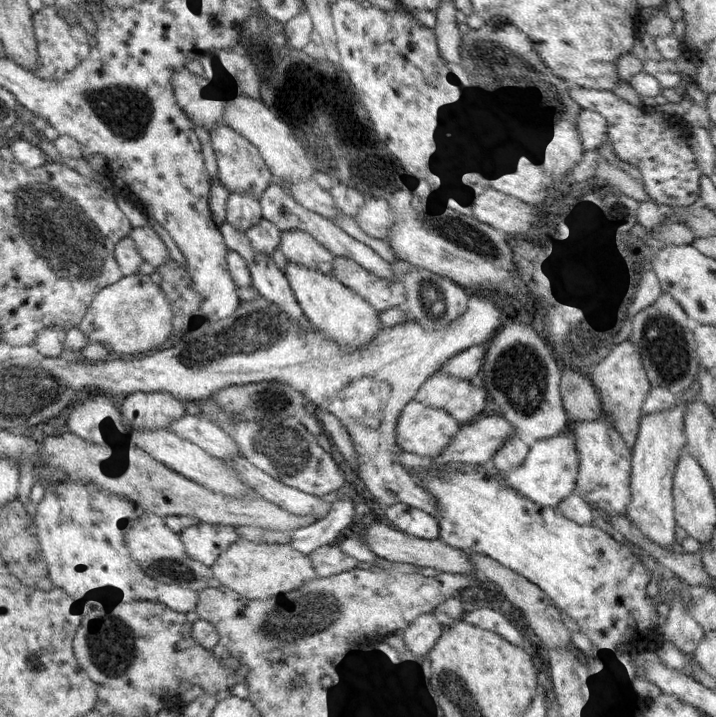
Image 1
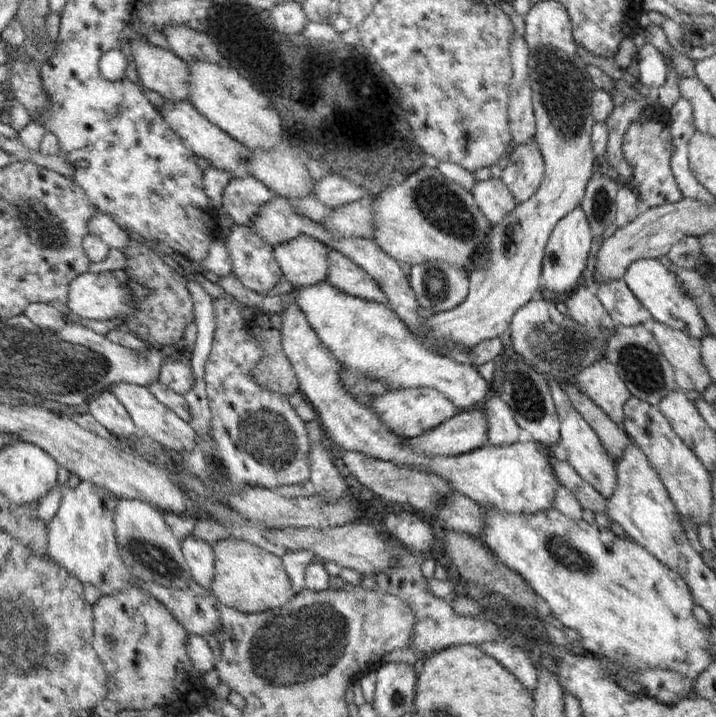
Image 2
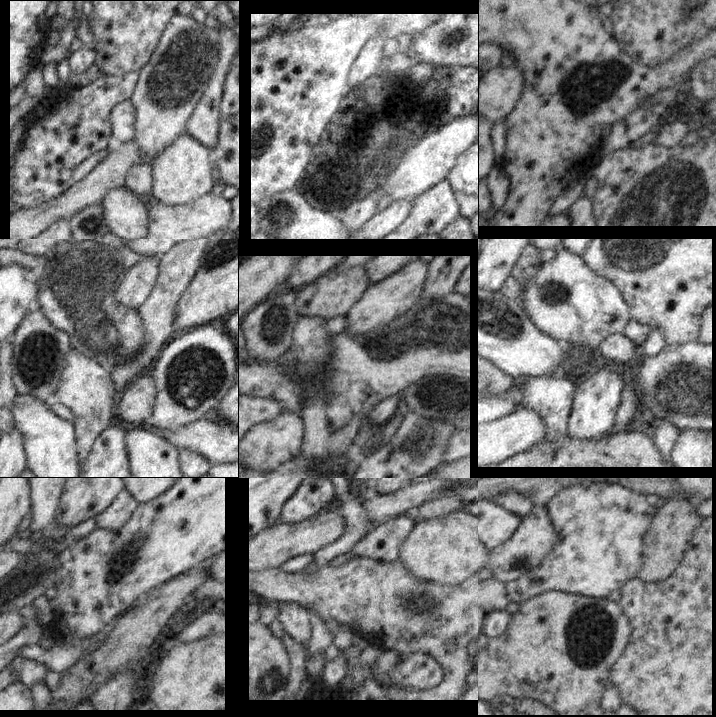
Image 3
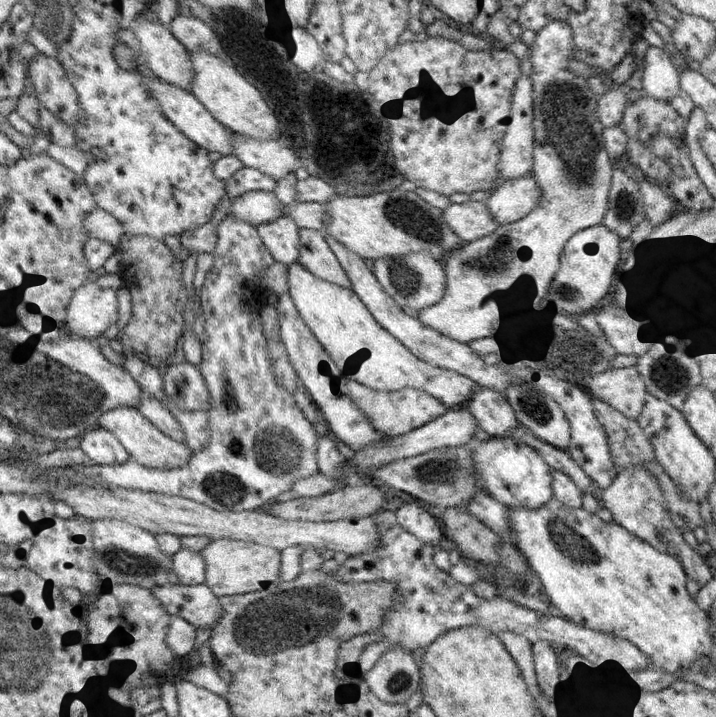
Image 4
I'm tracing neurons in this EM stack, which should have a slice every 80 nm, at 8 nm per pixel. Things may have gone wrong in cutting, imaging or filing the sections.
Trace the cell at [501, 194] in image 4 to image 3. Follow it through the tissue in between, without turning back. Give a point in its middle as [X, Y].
[183, 175]

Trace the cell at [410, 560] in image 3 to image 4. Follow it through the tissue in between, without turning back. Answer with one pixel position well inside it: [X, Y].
[239, 568]

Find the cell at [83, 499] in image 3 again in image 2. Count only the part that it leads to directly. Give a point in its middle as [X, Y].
[586, 455]

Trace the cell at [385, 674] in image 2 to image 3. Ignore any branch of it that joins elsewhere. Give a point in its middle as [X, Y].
[296, 622]

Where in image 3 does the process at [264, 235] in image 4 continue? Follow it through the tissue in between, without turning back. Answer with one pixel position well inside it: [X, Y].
[386, 264]

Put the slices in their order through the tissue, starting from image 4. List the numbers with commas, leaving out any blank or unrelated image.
4, 2, 1, 3

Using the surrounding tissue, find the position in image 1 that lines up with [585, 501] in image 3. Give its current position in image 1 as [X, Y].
[109, 504]

